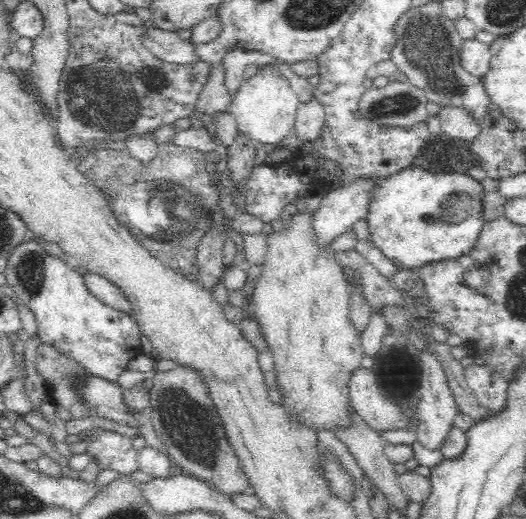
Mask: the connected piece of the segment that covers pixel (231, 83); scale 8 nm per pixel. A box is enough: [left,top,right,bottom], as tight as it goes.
[221,49,259,93]

